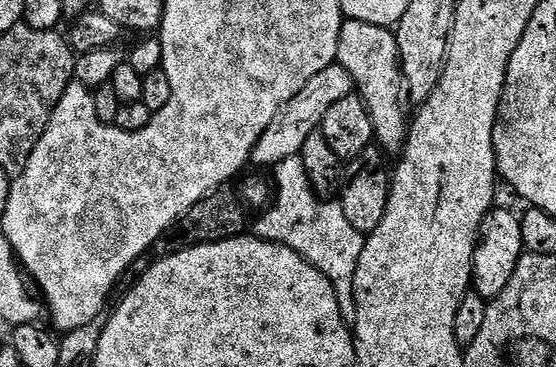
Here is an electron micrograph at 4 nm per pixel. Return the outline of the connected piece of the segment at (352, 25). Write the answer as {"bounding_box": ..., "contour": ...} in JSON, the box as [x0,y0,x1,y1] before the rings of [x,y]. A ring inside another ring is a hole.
{"bounding_box":[337,19,409,152],"contour":[[[347,19],[337,45],[337,63],[345,69],[345,73],[349,73],[354,90],[369,109],[374,142],[384,152],[402,152],[403,145],[407,142],[409,115],[403,112],[405,84],[403,71],[399,67],[399,50],[394,30]]]}

